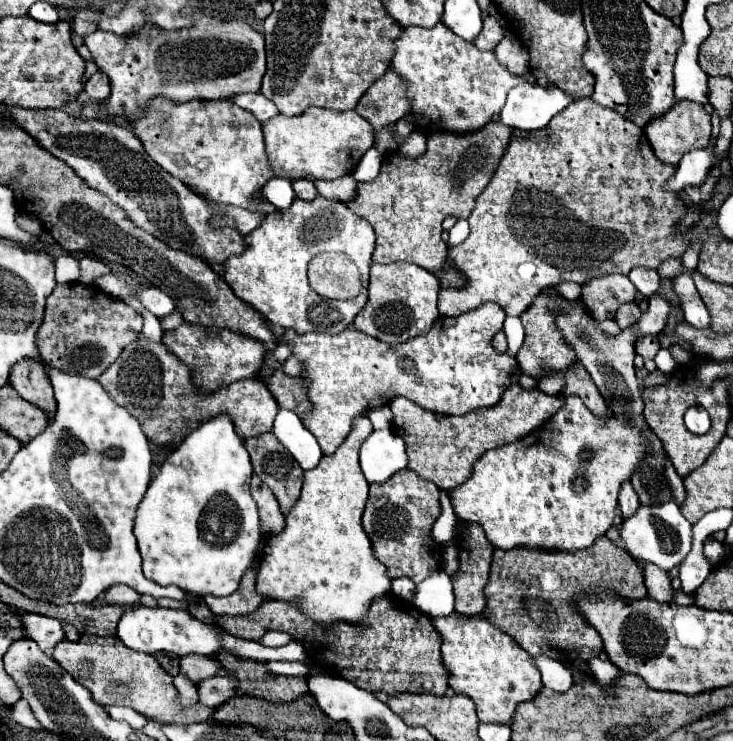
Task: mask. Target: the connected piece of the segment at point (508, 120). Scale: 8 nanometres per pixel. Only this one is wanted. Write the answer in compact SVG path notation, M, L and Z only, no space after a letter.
M521 83L509 91L507 103L501 109L501 123L521 131L539 131L571 101L567 93L553 85L541 87Z

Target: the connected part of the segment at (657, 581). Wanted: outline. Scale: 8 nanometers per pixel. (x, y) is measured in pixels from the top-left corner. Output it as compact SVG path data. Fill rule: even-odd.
M645 565L643 575L645 575L647 595L651 599L655 599L655 601L673 601L675 599L675 589L671 587L671 577L667 571L657 569L657 565Z

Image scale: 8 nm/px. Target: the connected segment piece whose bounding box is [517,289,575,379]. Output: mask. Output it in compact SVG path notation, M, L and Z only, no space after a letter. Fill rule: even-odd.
M543 289L541 295L537 295L535 301L529 305L529 309L521 315L521 321L523 321L523 327L525 327L525 343L517 353L517 363L519 363L519 367L525 375L535 377L535 379L565 371L575 361L573 347L565 341L563 333L555 325L557 313L549 311L549 299L551 299L549 289Z

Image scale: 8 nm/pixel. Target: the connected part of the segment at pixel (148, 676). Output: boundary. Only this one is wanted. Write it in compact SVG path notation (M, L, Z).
M81 635L77 643L73 641L59 641L53 659L69 671L69 675L87 687L93 695L93 699L107 707L107 705L125 705L135 709L137 713L145 715L149 721L157 725L187 725L195 721L209 721L215 713L215 709L203 707L201 703L195 703L191 707L183 707L177 703L177 689L173 685L173 677L151 657L145 653L137 653L116 637L99 637L95 635Z

